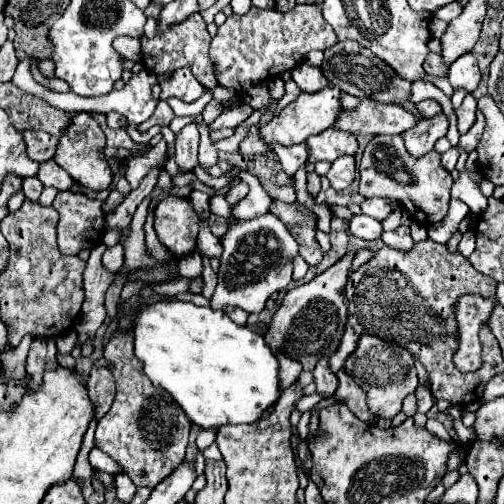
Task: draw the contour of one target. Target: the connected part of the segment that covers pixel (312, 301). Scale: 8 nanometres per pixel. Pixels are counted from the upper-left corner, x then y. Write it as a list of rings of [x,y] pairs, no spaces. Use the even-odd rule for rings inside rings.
[[[348,251],[342,259],[338,259],[330,269],[322,275],[314,277],[312,281],[290,289],[280,303],[278,311],[274,313],[264,339],[274,355],[286,353],[294,361],[302,363],[304,371],[314,371],[320,359],[330,357],[344,335],[346,321],[348,321],[348,307],[344,299],[344,289],[350,277],[350,267],[354,259],[354,251]]]

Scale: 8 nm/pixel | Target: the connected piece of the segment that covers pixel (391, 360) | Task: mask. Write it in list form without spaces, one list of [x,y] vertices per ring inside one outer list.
[[[360,335],[358,347],[354,353],[348,355],[344,361],[344,371],[364,389],[368,395],[368,409],[382,419],[394,419],[394,415],[402,409],[402,399],[408,393],[414,393],[418,387],[414,359],[408,355],[406,349],[398,347],[396,343],[378,339],[374,335]]]

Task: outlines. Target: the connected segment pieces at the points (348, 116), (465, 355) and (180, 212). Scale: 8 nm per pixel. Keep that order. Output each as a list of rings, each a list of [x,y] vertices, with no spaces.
[[[360,99],[360,105],[352,111],[342,109],[334,127],[354,135],[400,135],[414,127],[416,119],[398,105],[382,105],[374,99]]]
[[[494,301],[476,303],[476,307],[456,307],[456,323],[458,323],[456,345],[458,349],[454,353],[454,365],[462,373],[476,371],[482,365],[478,329],[484,321],[488,321],[492,305]]]
[[[170,195],[154,209],[154,229],[162,245],[180,259],[196,249],[196,237],[200,231],[200,217],[194,211],[190,199]]]

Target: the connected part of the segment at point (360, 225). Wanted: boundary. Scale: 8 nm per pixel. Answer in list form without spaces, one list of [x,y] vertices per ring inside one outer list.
[[[354,215],[350,221],[350,233],[360,239],[374,241],[382,235],[382,227],[380,227],[380,221],[370,219],[368,215]]]

